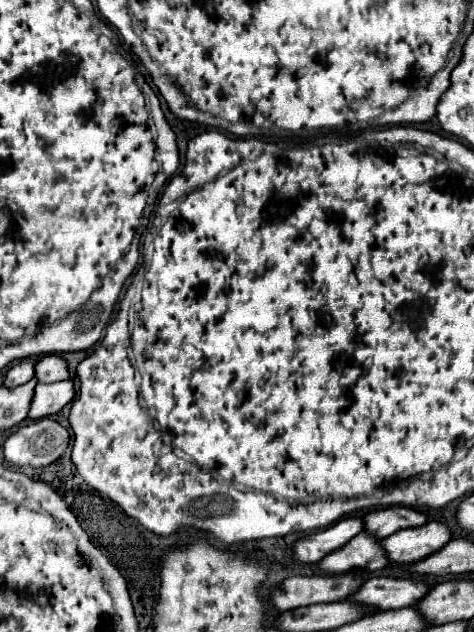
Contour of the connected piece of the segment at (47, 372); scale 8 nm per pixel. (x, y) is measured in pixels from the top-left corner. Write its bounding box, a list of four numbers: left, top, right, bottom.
[36,354,70,382]

